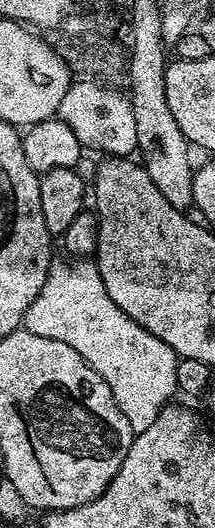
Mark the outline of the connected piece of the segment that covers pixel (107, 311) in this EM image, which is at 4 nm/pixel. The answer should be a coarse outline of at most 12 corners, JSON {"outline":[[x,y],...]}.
{"outline":[[56,260],[22,328],[69,343],[132,434],[175,388],[175,353],[109,299]]}

